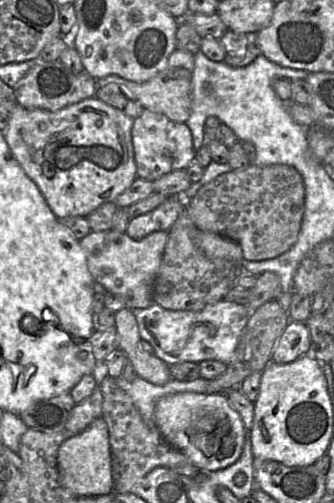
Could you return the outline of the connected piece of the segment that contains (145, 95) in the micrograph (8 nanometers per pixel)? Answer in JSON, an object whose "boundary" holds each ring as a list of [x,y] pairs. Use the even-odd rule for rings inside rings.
{"boundary":[[[175,49],[168,58],[166,67],[153,78],[137,83],[117,75],[96,79],[97,87],[116,88],[127,99],[139,103],[144,109],[164,114],[170,120],[186,123],[191,114],[192,74],[194,54]]]}

